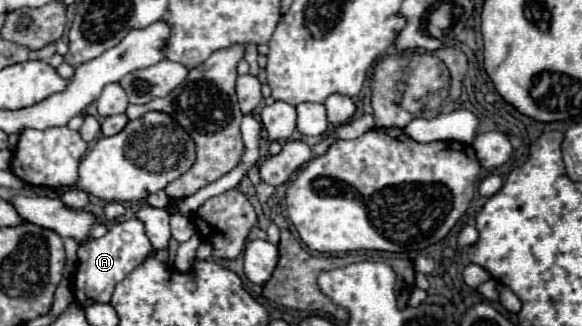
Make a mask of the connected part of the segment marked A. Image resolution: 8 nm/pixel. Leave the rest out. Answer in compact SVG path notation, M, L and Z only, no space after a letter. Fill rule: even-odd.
M139 219L115 223L103 237L81 243L77 249L79 261L75 271L75 299L83 307L91 303L107 303L113 295L115 285L123 281L133 269L137 269L151 253L151 241L147 239L145 225Z

